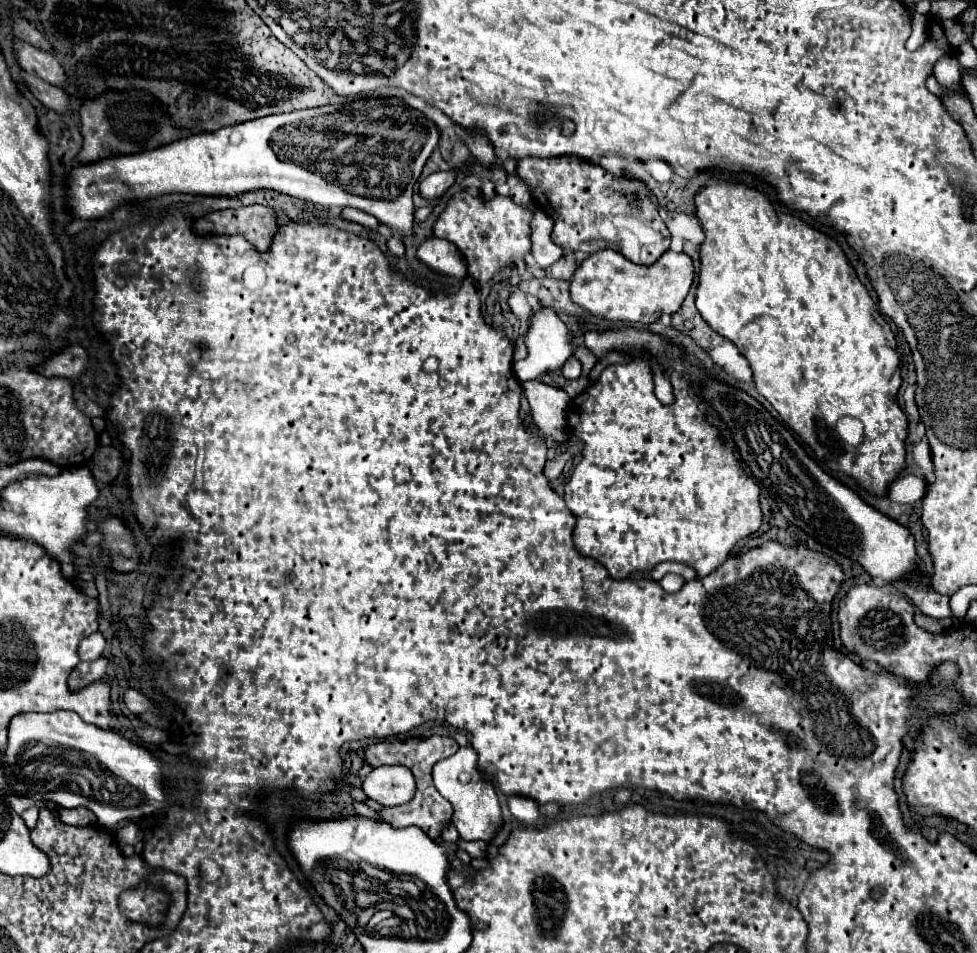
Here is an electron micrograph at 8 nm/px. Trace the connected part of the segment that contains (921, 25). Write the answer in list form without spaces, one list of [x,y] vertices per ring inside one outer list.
[[[912,14],[912,34],[906,42],[908,50],[918,50],[928,42],[928,18],[924,14]]]

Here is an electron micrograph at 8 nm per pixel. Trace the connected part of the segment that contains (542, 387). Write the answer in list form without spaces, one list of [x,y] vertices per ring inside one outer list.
[[[542,380],[524,382],[524,394],[530,402],[530,414],[542,436],[562,444],[566,442],[566,414],[570,396],[554,386],[544,384]]]

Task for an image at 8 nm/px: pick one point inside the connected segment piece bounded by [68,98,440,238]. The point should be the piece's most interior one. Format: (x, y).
(367, 154)

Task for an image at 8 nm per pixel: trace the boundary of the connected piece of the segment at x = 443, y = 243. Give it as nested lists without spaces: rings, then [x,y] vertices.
[[[428,238],[418,248],[418,260],[426,264],[430,270],[452,276],[452,278],[464,278],[468,274],[464,256],[452,242],[442,238]]]

